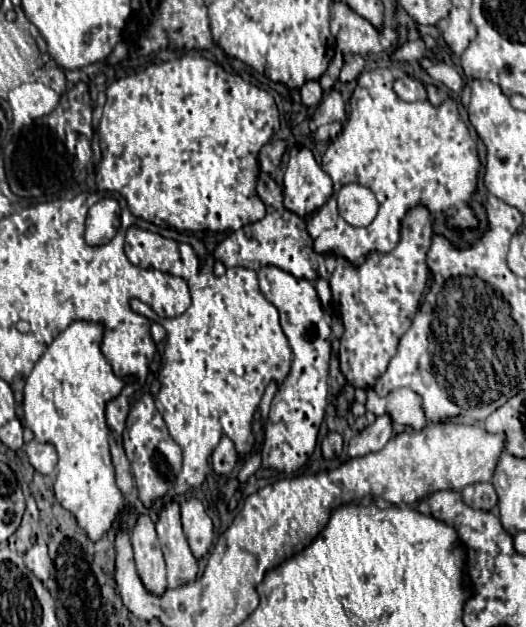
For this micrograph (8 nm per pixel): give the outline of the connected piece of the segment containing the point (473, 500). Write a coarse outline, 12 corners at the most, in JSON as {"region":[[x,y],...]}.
{"region":[[491,483],[465,487],[463,501],[469,507],[491,511],[497,493]]}

